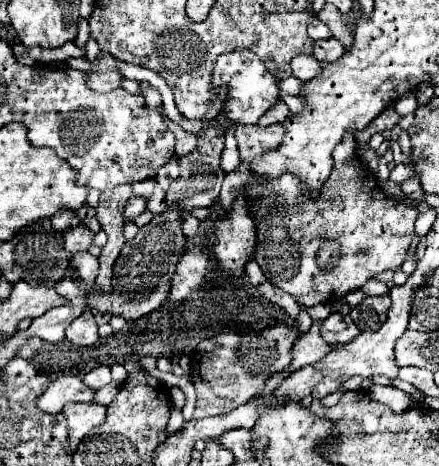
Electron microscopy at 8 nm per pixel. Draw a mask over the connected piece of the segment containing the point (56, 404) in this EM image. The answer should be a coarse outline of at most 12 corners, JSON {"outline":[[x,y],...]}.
{"outline":[[60,376],[40,396],[38,408],[62,412],[68,402],[96,402],[80,378]]}

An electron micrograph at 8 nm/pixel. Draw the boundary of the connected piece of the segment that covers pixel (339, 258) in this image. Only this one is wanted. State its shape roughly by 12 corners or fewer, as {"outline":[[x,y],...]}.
{"outline":[[234,124],[266,278],[300,306],[402,266],[418,208],[382,194],[344,136],[318,198],[252,158],[282,124]]}

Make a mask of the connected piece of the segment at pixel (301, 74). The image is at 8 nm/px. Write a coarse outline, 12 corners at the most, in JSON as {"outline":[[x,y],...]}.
{"outline":[[314,56],[292,58],[292,76],[306,84],[320,76]]}

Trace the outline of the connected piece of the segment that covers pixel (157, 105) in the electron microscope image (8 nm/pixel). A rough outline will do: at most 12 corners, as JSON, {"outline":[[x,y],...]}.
{"outline":[[142,82],[140,90],[150,110],[164,112],[162,96],[150,82]]}

